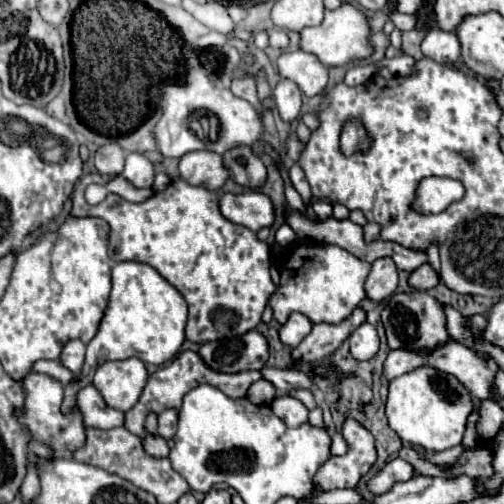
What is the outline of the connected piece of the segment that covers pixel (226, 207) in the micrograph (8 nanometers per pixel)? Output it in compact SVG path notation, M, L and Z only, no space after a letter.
M221 193L219 211L225 219L253 231L259 231L261 227L269 227L273 223L271 199L263 193Z

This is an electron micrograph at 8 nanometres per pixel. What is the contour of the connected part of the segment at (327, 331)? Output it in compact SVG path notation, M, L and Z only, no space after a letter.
M355 309L351 317L347 317L341 325L313 325L313 331L305 341L301 341L293 351L291 359L293 361L321 361L323 357L331 355L347 337L353 329L357 329L365 321L365 311Z

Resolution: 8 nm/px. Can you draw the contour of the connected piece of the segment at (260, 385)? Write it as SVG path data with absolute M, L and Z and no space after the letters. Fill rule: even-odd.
M259 379L259 381L255 381L255 383L249 387L247 397L249 397L249 401L253 401L253 403L257 403L257 405L269 405L269 403L277 397L277 389L273 387L271 381Z

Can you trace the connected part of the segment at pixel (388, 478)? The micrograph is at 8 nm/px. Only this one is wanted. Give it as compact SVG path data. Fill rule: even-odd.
M393 459L389 461L377 477L373 477L369 481L369 489L373 493L387 493L395 483L401 483L401 481L409 481L409 477L413 477L413 467L403 461L403 459Z

